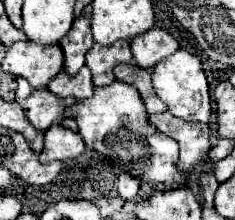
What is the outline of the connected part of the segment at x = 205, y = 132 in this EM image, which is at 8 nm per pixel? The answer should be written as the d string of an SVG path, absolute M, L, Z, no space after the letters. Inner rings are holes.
M170 112L164 114L152 114L150 122L166 136L174 138L180 144L180 158L178 164L180 168L194 170L198 166L204 166L208 162L208 152L210 152L210 128L208 124L196 124L196 122L186 122Z

